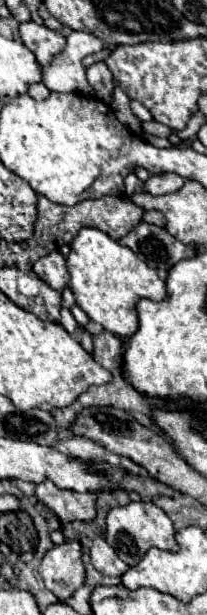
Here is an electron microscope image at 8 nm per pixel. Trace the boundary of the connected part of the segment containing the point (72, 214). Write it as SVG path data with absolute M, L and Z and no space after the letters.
M39 196L37 202L37 220L35 220L35 232L29 240L25 240L21 244L23 252L29 258L29 266L39 260L41 256L47 256L47 252L51 248L59 248L61 244L69 244L77 232L81 230L81 226L93 226L99 228L101 232L109 234L113 240L123 238L133 226L137 226L143 220L145 210L141 206L137 206L135 202L121 198L121 196L103 196L99 200L83 200L75 206L61 206L61 204L53 204L51 200L47 200L45 196Z

